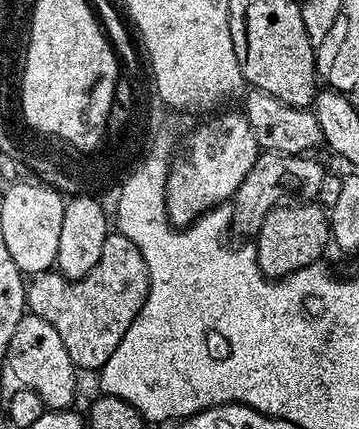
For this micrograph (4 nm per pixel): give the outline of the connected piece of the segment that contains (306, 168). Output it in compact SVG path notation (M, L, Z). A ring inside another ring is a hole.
M261 151L256 157L250 174L242 182L235 196L230 201L230 228L234 233L245 232L252 238L259 237L260 228L264 224L266 214L277 207L285 199L287 192L297 192L299 199L304 202L311 201L318 194L318 186L322 186L322 178L326 175L323 168L316 160L311 160L311 155L283 156L281 152Z

